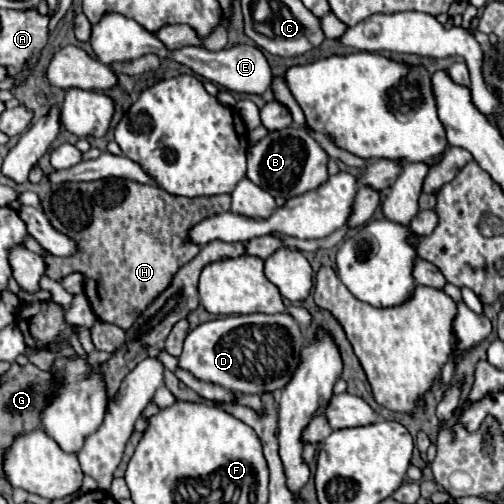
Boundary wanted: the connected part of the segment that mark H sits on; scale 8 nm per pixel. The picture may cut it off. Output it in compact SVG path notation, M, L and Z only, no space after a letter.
M112 178L112 180L96 180L96 182L64 182L42 200L42 208L52 228L70 236L78 246L78 252L68 258L44 256L46 262L44 274L52 280L60 280L60 276L66 276L68 272L78 272L78 270L84 272L86 276L84 292L90 300L94 314L102 322L110 322L128 330L136 322L136 318L172 284L174 274L198 254L200 248L196 248L194 244L184 244L184 232L188 232L192 224L204 220L204 216L228 212L230 194L200 196L188 200L182 196L172 196L154 184L140 184L134 180Z

